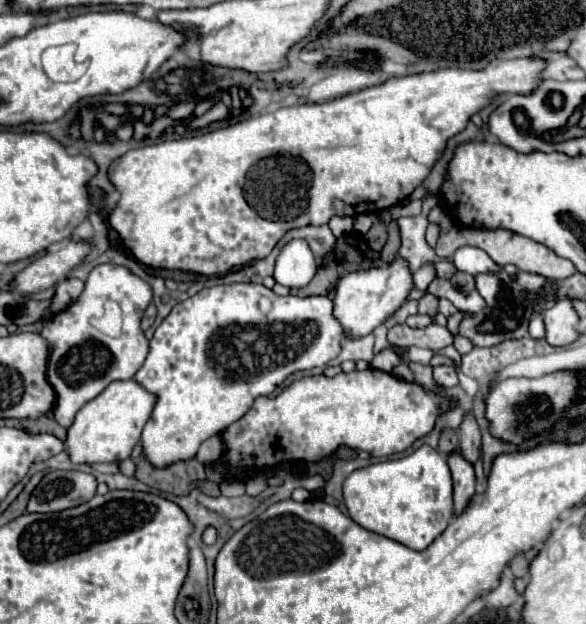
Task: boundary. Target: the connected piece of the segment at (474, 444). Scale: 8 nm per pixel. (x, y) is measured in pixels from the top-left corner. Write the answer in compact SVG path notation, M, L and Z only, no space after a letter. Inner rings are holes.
M465 414L463 422L459 426L459 446L461 454L469 458L469 462L475 462L479 458L479 446L481 446L481 430L477 426L477 420L473 414Z

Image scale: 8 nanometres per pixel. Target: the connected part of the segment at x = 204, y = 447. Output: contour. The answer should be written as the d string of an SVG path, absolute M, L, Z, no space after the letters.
M215 434L215 436L207 438L207 440L201 444L201 448L199 448L199 460L201 460L201 462L207 460L207 464L209 464L209 462L217 460L223 452L225 452L223 438L221 438L221 434Z

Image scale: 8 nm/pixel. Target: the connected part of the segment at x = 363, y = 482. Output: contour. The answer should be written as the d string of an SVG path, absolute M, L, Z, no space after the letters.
M427 444L405 458L369 464L351 472L343 486L343 498L349 516L359 526L413 550L429 546L453 518L453 482L449 466L443 454Z

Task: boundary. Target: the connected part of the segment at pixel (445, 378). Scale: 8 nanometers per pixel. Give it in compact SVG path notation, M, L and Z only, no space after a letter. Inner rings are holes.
M437 366L437 368L433 368L433 378L443 388L457 386L457 372L455 372L453 366Z

